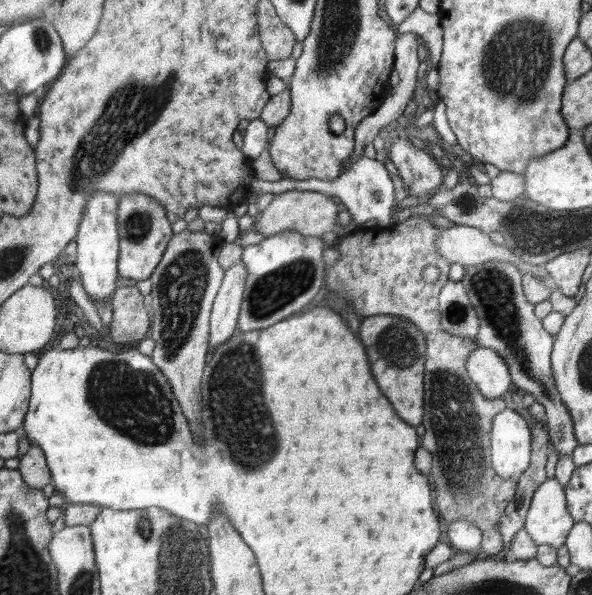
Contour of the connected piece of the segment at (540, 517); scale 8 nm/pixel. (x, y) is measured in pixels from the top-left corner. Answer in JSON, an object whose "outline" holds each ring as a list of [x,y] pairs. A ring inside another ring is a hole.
{"outline":[[[555,478],[546,479],[532,497],[524,529],[537,547],[550,545],[558,550],[574,524],[566,507],[564,488]]]}

